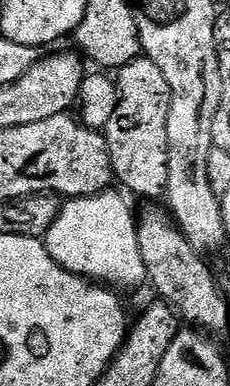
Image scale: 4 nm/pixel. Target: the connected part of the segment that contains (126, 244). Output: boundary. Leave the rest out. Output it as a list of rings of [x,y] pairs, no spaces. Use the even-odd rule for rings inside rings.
[[[106,191],[97,193],[94,197],[66,200],[43,240],[51,259],[55,259],[55,263],[62,265],[69,273],[109,287],[144,286],[147,278],[137,238],[139,221],[136,216],[133,218],[128,203],[120,197],[122,194],[113,192]]]

